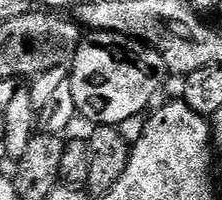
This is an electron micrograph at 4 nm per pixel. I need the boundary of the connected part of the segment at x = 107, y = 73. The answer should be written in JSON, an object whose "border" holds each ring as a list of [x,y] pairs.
{"border":[[[94,31],[86,34],[77,47],[67,87],[73,92],[82,120],[90,119],[93,125],[118,128],[127,118],[146,110],[144,107],[156,97],[161,78],[166,75],[163,57],[147,44],[130,39],[128,35]]]}

